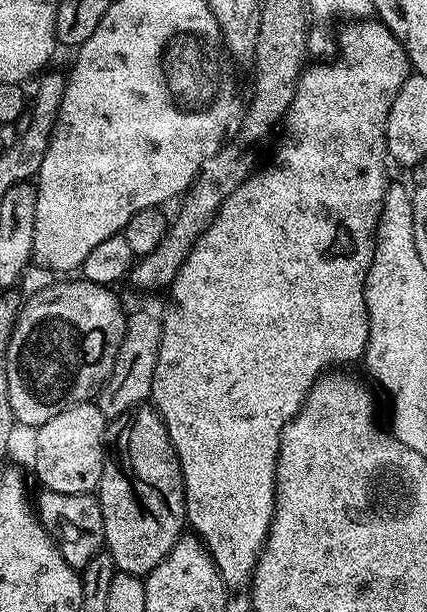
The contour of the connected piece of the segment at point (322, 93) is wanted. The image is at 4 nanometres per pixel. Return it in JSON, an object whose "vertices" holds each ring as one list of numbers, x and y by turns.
{"vertices":[[368,18,366,20,359,20,351,22,346,25,347,28,343,32,343,36,337,40,337,52,339,48,339,60,335,60,332,64,323,64,327,62,315,62,304,71,303,75,299,77,299,85,293,96,293,102,289,106,285,117,285,127,282,129,283,137,279,140,279,149,275,152,275,157,271,160,271,165,268,166,264,172,259,172,256,176,248,175,241,186,237,190,233,190,233,194,229,194,229,198,225,200,223,205,219,207,219,213,213,218,213,222,205,230,205,234,201,234,201,238,197,238,197,242,191,248,189,258,185,258,185,262,181,266,181,270,177,270,175,281,171,284,169,295,171,301,167,304,167,313,162,313,161,323,163,325,163,333,161,334,161,346,157,354,157,370,153,370,153,386,151,387,150,403,153,405,155,412,158,413,160,419,163,420,164,426,167,427,168,436,171,439,171,445,175,451,175,457,179,460,179,469,183,475,183,501,187,507,186,523,189,525,190,531,201,541,207,553,211,556,211,561,217,566,217,570,221,574,224,584,228,589,235,590,235,588,246,589,251,583,251,577,255,574,255,567,259,562,259,556,263,552,263,543,267,541,267,536,271,532,271,519,275,513,275,471,277,470,277,458,279,457,279,447,281,446,281,434,283,428,293,417,301,410,304,400,307,399,308,392,314,387,317,380,320,379,328,370,339,370,342,364,351,364,362,361,363,352,367,348,367,339,369,338,369,314,365,306,365,281,367,281,367,271,371,265,371,254,375,251,375,226,379,222,379,209,383,206,383,199,387,193,387,185,389,177,387,172,383,169,383,160,385,161,385,137,387,135,387,115,393,106,393,98,397,98,397,90,401,90,401,86,407,80,409,75,409,61,407,59,407,52,403,49,403,43,393,35,386,26,383,25,382,20,378,18]]}

